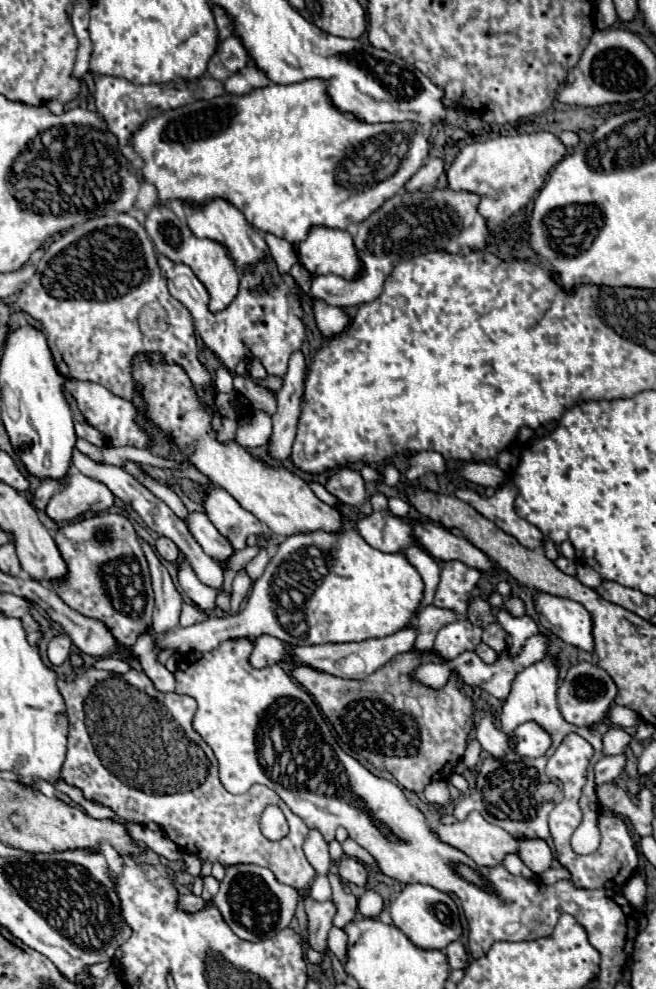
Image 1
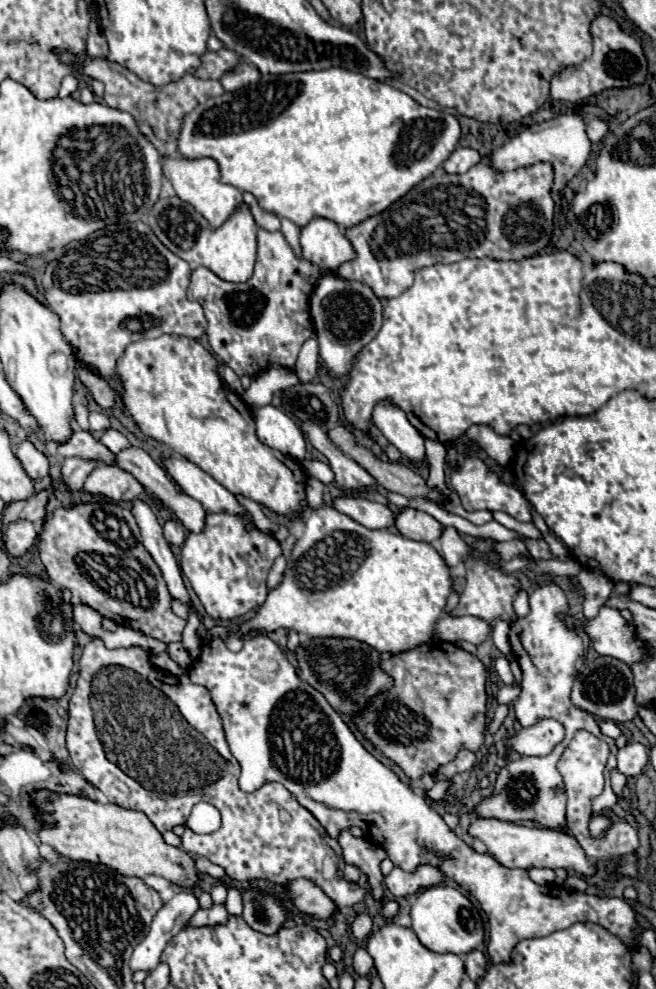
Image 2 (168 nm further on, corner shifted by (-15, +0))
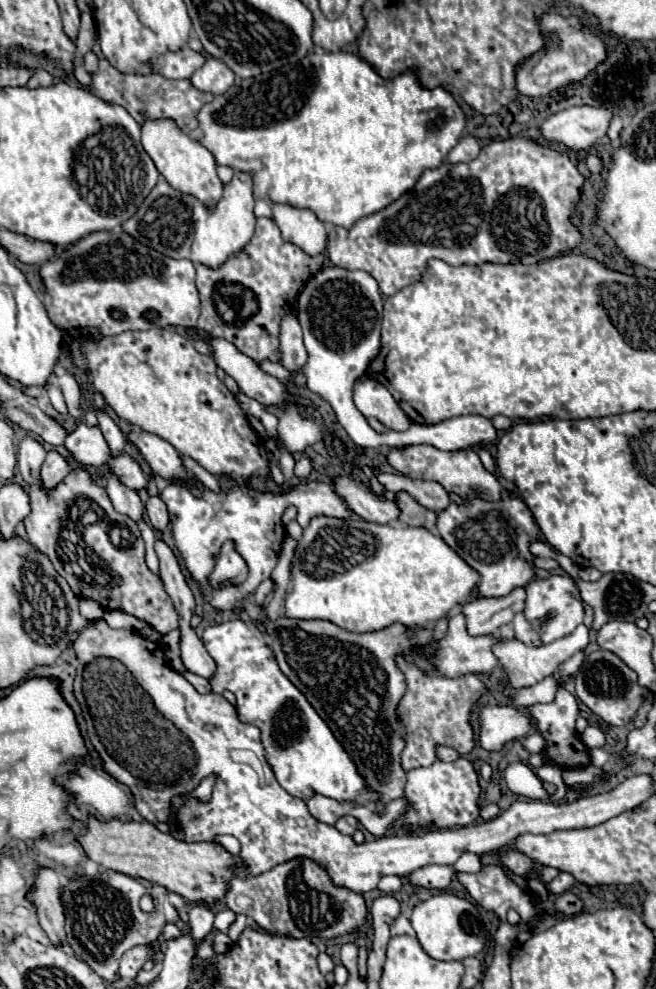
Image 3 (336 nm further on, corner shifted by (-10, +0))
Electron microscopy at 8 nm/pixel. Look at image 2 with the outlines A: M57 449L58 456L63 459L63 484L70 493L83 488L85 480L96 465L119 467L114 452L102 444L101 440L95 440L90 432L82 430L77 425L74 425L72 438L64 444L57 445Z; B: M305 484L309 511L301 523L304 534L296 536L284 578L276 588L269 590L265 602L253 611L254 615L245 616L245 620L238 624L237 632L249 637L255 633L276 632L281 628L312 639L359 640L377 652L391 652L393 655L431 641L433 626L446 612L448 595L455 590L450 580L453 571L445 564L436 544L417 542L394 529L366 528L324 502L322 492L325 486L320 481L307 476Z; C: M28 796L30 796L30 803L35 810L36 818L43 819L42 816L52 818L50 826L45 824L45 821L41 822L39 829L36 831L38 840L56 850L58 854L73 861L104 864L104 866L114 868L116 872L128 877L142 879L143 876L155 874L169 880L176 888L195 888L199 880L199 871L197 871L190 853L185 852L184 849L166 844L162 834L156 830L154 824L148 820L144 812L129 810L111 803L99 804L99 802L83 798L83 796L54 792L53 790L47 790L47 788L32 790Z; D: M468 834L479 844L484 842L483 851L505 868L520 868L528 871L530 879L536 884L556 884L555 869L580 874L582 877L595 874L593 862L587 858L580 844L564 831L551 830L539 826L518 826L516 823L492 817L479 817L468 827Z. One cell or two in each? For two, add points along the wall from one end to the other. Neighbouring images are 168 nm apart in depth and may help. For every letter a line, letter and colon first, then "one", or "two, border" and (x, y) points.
A: two, border (62, 458), (65, 456), (78, 456), (94, 461), (97, 464)
B: one
C: one
D: two, border (526, 870), (530, 867), (549, 867), (553, 871)

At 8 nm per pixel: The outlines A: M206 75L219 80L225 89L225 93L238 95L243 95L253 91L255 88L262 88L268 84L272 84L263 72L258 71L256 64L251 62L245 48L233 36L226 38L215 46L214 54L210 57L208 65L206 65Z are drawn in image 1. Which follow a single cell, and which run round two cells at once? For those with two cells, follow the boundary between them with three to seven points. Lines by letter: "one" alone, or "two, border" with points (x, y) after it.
A: two, border (250, 62), (233, 72), (222, 83)

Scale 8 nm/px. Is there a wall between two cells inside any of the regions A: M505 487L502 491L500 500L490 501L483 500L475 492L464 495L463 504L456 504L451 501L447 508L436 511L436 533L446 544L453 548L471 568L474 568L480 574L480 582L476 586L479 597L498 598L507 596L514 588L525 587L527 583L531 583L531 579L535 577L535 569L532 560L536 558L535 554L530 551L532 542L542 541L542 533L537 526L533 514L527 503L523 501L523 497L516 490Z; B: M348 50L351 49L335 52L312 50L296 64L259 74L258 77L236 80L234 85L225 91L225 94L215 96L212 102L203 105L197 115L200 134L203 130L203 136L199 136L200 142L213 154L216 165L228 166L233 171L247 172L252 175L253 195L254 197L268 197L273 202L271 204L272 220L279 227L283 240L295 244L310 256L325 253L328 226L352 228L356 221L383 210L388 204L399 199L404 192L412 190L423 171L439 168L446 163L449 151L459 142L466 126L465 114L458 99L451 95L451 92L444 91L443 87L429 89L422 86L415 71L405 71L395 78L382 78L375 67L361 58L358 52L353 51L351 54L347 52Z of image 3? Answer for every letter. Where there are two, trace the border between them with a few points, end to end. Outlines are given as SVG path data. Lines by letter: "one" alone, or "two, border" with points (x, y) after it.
A: one
B: two, border (273, 203), (288, 203), (296, 207), (306, 207), (327, 226)

